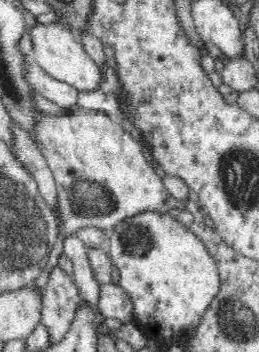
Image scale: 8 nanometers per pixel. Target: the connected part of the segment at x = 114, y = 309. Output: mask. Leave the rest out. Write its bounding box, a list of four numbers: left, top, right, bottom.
[98,284,134,322]

